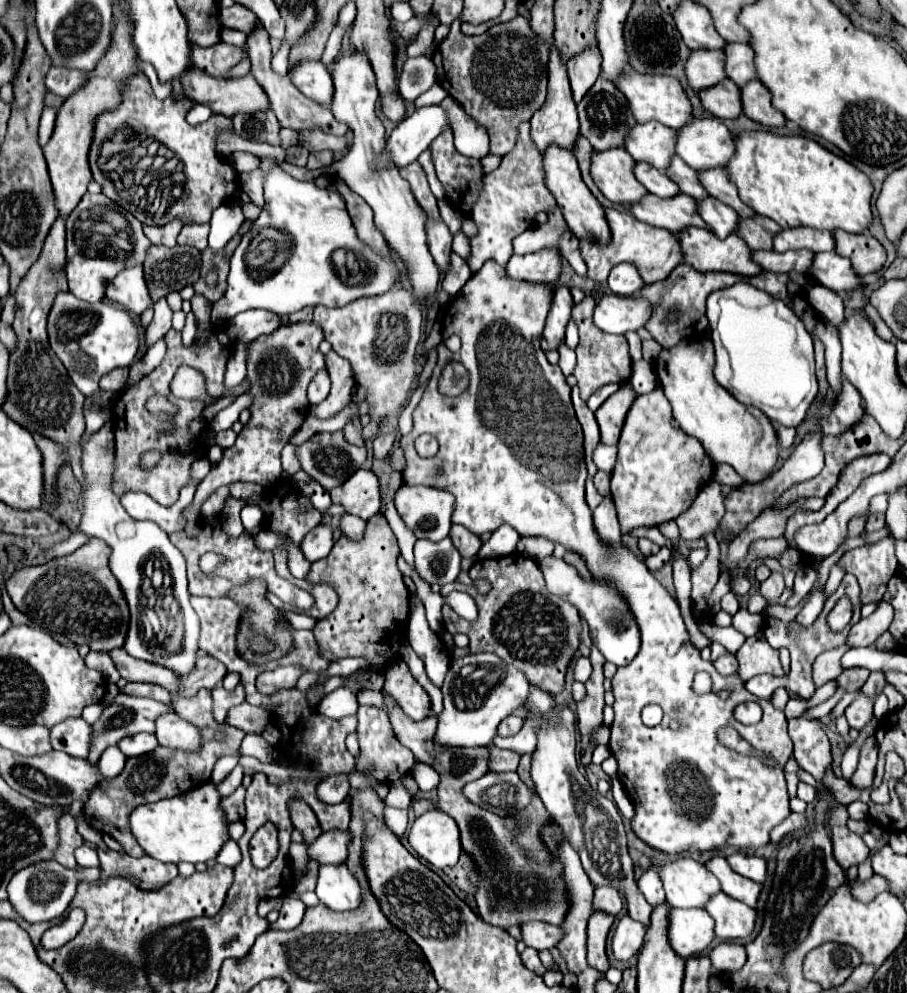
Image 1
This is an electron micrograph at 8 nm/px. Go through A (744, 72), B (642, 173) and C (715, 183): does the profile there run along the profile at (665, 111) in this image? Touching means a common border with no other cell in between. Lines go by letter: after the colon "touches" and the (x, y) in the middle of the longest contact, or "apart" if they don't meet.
A: apart
B: apart
C: apart

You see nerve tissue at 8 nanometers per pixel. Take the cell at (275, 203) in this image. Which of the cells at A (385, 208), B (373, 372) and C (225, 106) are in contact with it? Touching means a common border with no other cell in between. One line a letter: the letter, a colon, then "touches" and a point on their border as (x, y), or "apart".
A: touches (401, 260)
B: touches (357, 298)
C: apart

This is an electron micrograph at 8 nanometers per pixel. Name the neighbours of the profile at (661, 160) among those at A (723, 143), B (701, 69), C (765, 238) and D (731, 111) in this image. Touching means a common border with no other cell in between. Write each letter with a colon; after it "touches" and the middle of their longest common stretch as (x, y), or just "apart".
A: touches (674, 141)
B: apart
C: apart
D: apart

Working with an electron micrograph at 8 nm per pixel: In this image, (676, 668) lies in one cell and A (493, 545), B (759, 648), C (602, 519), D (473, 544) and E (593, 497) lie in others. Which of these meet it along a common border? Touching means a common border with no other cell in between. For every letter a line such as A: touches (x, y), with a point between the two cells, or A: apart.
A: touches (510, 527)
B: touches (740, 676)
C: touches (597, 531)
D: touches (466, 528)
E: touches (585, 494)

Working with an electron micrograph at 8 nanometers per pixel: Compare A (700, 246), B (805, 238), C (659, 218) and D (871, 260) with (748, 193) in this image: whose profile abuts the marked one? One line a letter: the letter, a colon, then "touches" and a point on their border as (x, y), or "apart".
A: apart
B: touches (807, 226)
C: apart
D: touches (849, 232)

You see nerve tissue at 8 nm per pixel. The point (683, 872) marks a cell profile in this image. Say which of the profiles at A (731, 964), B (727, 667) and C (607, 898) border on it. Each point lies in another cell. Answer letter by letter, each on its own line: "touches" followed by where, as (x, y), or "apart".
A: apart
B: apart
C: apart

